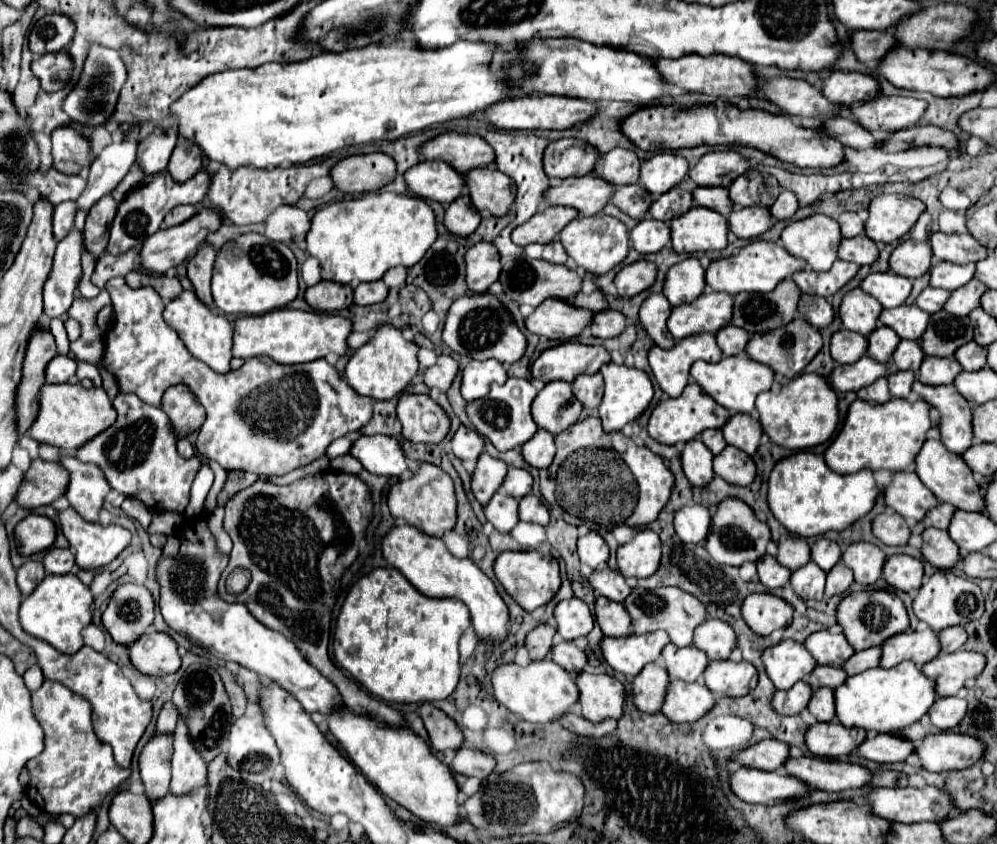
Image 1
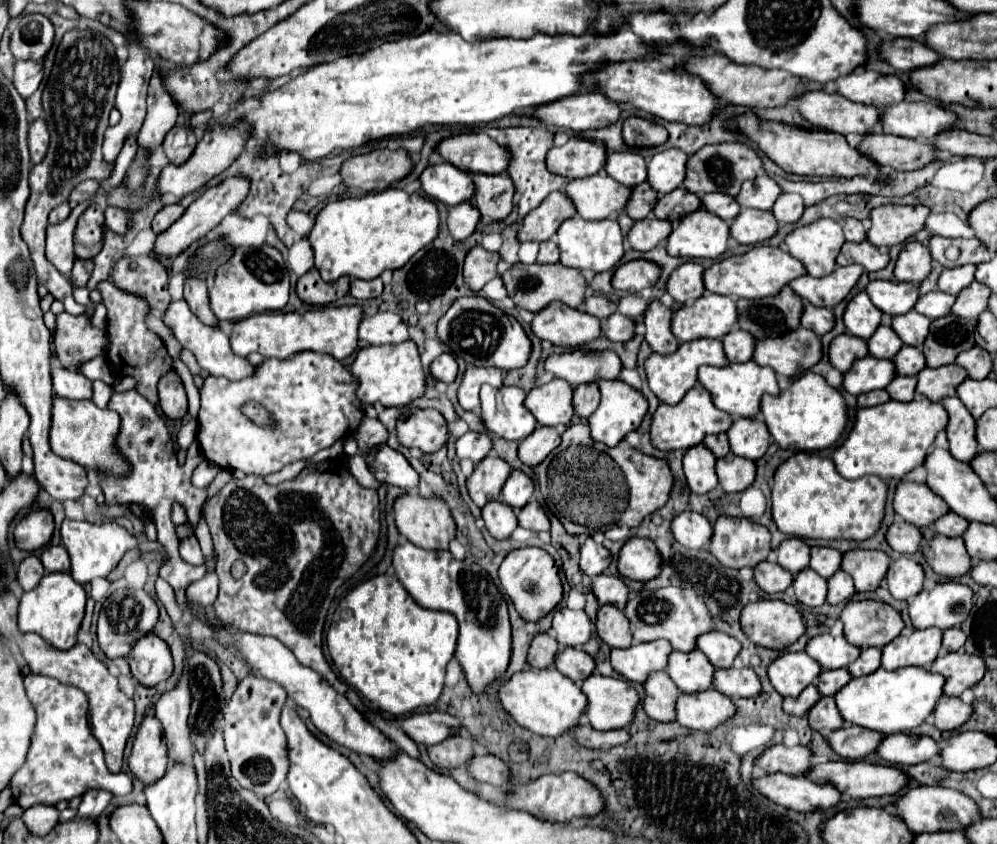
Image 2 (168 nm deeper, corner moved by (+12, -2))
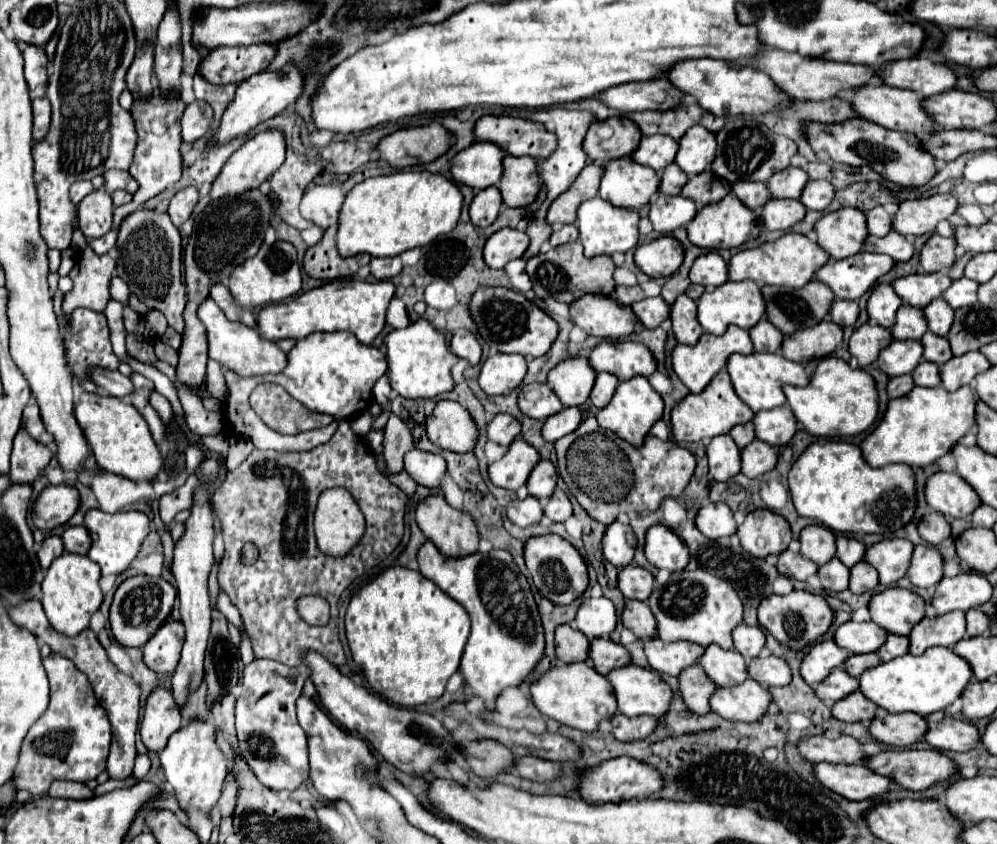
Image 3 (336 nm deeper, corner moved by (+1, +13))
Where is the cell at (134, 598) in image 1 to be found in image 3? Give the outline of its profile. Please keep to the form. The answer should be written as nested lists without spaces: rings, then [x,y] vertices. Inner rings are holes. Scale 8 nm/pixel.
[[[137,575],[125,579],[119,589],[115,591],[113,603],[111,603],[111,631],[117,643],[123,647],[143,647],[155,633],[157,629],[167,621],[173,603],[175,603],[175,587],[167,583],[163,577],[147,577],[147,575]]]

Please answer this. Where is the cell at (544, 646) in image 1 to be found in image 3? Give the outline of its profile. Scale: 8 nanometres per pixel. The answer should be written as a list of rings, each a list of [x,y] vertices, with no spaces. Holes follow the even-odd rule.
[[[559,625],[555,631],[557,659],[563,663],[577,663],[589,659],[589,639],[571,625]]]

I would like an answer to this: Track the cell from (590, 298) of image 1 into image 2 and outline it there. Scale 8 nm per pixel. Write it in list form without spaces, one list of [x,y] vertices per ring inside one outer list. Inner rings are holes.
[[[590,296],[584,300],[584,312],[596,316],[596,318],[606,318],[612,312],[616,312],[616,304],[610,302],[604,296]]]

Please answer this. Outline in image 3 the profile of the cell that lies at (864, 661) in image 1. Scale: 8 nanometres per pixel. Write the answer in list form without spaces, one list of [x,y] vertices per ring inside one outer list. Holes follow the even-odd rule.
[[[889,635],[887,643],[877,651],[881,661],[891,661],[907,653],[909,653],[909,637],[903,637],[903,635]]]

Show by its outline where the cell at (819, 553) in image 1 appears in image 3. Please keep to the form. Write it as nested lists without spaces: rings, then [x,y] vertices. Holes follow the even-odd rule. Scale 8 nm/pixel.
[[[837,535],[837,557],[841,559],[843,565],[847,567],[853,567],[857,565],[859,561],[865,559],[865,543],[857,541],[855,537],[851,535]]]

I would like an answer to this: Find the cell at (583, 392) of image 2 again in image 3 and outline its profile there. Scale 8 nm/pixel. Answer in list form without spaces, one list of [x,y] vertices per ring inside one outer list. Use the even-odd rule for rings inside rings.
[[[599,373],[597,381],[595,381],[595,387],[591,391],[591,403],[597,409],[603,409],[613,399],[617,383],[619,383],[619,379],[613,377],[611,373]]]

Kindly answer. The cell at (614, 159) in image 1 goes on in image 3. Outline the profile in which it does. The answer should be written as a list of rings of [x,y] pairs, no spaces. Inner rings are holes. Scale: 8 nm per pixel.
[[[663,133],[649,135],[649,137],[641,139],[641,145],[631,155],[631,159],[641,165],[647,165],[655,171],[663,171],[669,163],[675,161],[677,147],[679,147],[679,143],[669,135],[663,135]]]

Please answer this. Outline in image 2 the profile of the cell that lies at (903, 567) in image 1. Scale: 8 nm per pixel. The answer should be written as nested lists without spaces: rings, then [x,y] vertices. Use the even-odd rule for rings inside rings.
[[[902,556],[894,560],[886,572],[888,590],[898,600],[908,600],[922,590],[924,570],[918,562]]]

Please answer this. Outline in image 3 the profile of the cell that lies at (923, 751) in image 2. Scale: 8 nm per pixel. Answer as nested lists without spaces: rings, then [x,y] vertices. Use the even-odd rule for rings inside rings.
[[[945,717],[925,733],[923,741],[941,751],[971,751],[981,741],[981,733],[969,721]]]

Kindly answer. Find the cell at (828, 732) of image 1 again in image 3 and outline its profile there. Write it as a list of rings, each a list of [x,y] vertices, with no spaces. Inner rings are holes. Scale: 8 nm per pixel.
[[[879,711],[875,721],[871,721],[871,735],[885,743],[895,747],[909,747],[915,745],[925,733],[927,733],[927,719],[917,713],[899,713],[891,715],[887,711]]]

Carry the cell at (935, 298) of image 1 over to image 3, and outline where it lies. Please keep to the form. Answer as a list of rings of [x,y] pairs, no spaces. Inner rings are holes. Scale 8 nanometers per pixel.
[[[961,277],[959,281],[953,281],[953,285],[945,291],[943,299],[953,309],[959,309],[959,307],[965,307],[965,305],[973,305],[977,301],[977,289],[979,289],[977,281]]]

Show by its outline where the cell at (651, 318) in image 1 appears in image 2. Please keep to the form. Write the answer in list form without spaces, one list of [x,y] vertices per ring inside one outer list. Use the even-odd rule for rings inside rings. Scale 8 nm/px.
[[[652,300],[644,312],[644,324],[646,324],[644,338],[650,344],[650,348],[658,354],[670,354],[678,348],[678,342],[670,332],[670,316],[672,310],[664,306],[660,300]]]

